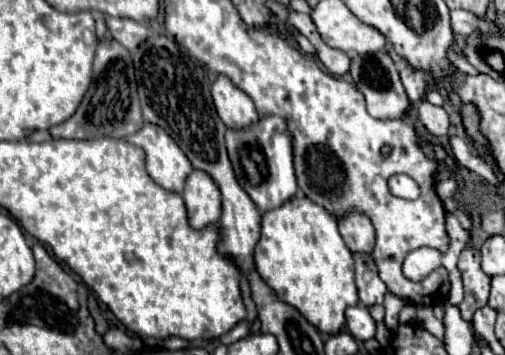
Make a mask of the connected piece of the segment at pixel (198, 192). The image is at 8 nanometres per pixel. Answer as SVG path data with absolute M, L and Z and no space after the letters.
M193 170L187 176L183 200L185 200L187 212L189 212L189 222L193 228L203 228L221 218L219 186L203 170Z

